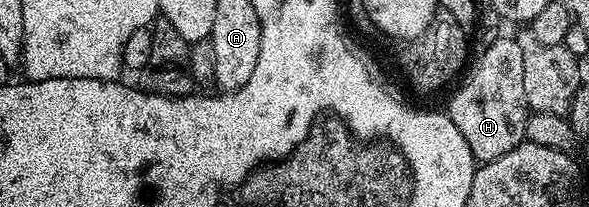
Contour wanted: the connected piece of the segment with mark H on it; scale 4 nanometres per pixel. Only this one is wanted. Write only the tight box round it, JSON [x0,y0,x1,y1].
[448,35,532,163]

